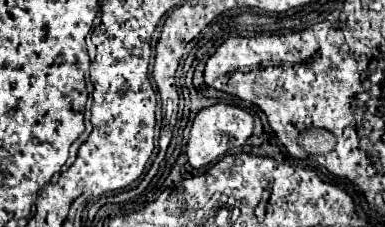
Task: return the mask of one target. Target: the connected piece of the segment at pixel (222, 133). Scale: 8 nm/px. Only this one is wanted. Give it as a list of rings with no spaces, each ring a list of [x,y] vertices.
[[[213,104],[209,108],[199,110],[197,116],[195,116],[195,120],[193,120],[189,142],[187,142],[189,164],[193,168],[209,166],[217,158],[221,158],[229,148],[241,146],[251,136],[251,132],[253,132],[253,116],[249,112],[237,108],[237,106],[231,106],[231,104]]]

